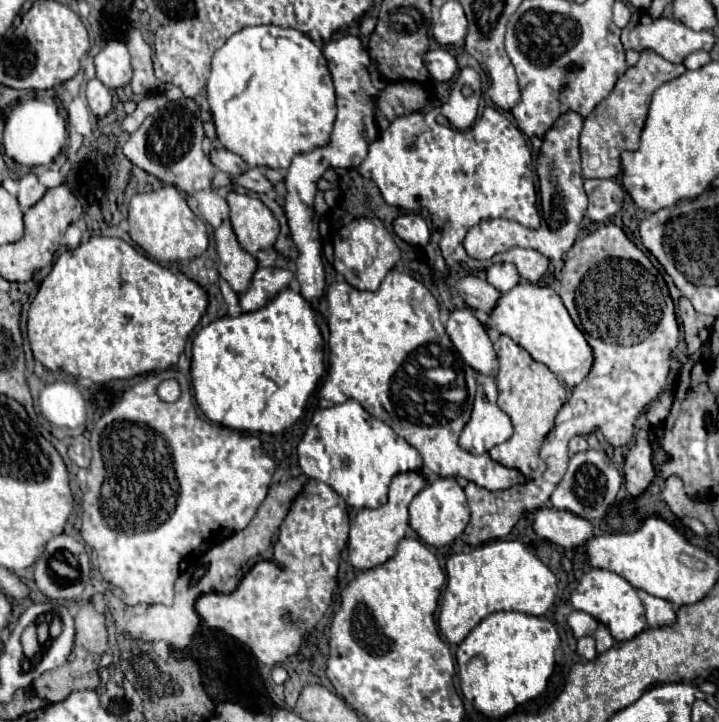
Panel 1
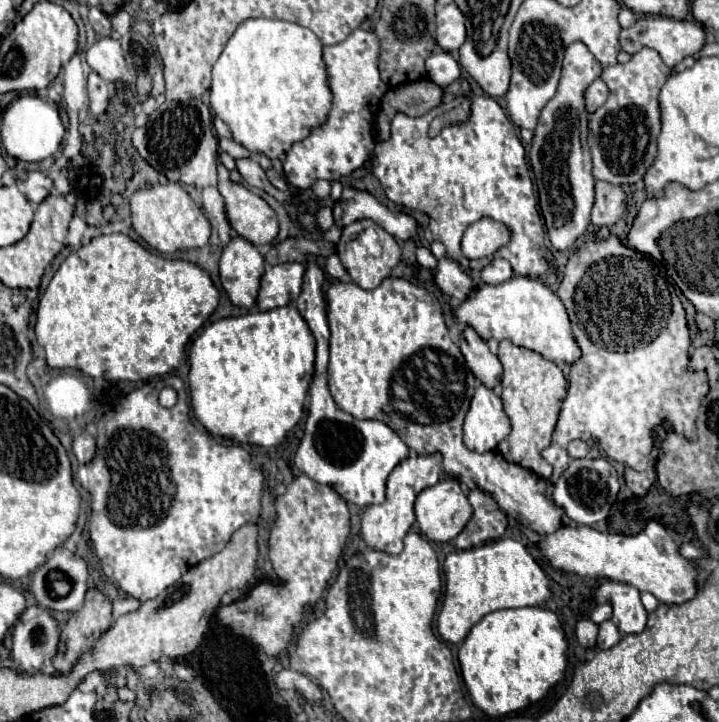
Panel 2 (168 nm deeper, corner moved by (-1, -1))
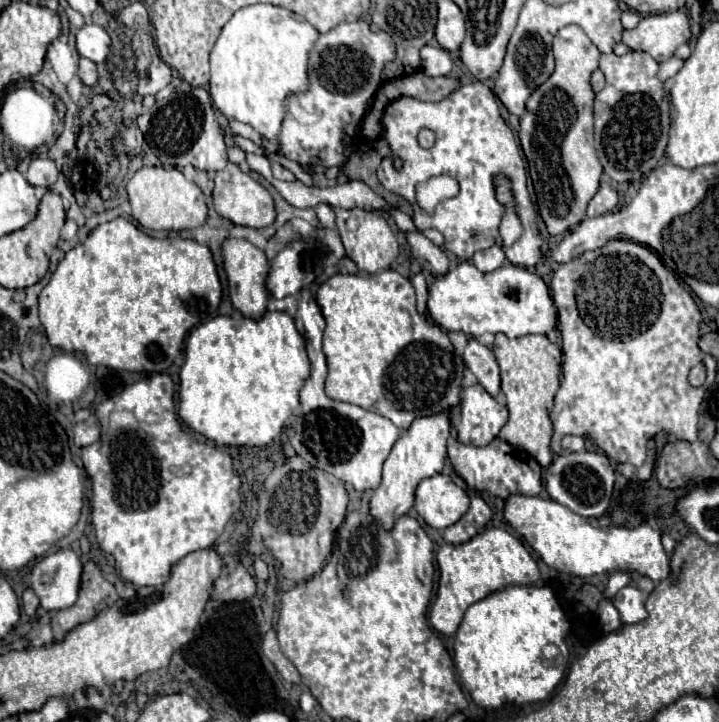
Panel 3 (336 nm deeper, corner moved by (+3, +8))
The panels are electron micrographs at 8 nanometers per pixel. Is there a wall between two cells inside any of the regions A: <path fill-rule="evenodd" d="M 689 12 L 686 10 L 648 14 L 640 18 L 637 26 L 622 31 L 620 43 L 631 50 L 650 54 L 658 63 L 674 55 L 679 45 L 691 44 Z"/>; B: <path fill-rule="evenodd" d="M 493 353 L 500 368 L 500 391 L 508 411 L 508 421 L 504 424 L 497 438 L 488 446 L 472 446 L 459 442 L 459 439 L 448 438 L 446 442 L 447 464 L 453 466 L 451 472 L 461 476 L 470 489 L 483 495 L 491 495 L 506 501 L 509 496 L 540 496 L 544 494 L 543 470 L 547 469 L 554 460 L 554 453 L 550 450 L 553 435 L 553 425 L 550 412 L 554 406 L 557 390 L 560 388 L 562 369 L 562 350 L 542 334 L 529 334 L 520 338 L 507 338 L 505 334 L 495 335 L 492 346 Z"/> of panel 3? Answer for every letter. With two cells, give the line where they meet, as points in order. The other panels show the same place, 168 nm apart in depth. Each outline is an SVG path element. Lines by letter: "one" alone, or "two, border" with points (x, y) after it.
A: one
B: two, border (497, 437), (526, 451), (543, 469)

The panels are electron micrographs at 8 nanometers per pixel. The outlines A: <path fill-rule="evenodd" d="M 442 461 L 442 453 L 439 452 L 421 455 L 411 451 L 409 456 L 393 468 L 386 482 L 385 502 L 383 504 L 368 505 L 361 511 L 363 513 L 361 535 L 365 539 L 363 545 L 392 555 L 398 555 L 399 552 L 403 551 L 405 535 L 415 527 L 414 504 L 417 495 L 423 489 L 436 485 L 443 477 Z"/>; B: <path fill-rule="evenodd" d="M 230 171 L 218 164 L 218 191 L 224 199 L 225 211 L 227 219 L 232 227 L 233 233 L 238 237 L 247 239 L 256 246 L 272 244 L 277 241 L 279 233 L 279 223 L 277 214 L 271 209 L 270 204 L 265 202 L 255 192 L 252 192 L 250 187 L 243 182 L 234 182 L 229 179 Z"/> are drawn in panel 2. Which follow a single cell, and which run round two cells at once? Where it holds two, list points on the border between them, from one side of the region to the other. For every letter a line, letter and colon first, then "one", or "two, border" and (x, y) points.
A: one
B: one

